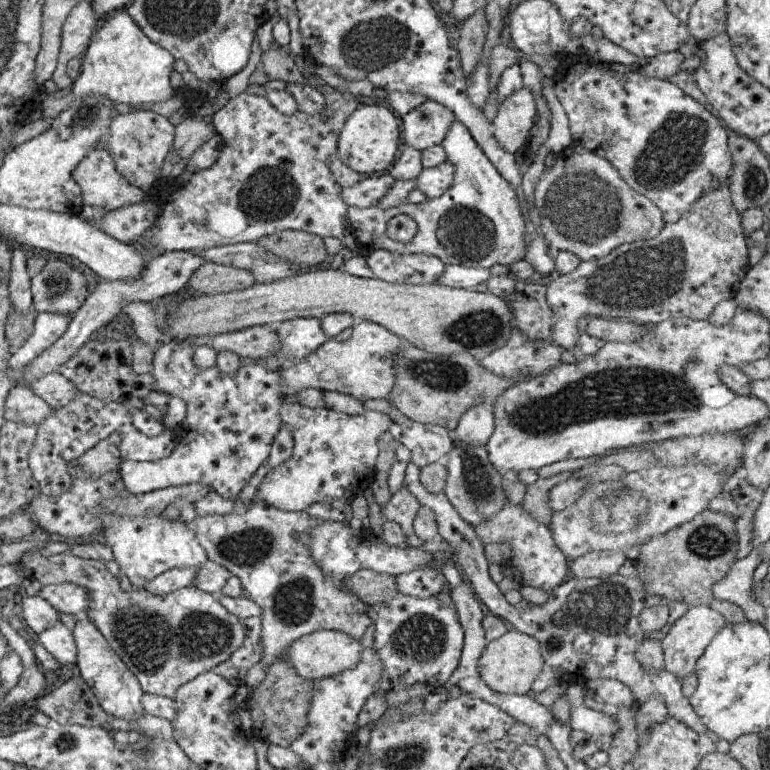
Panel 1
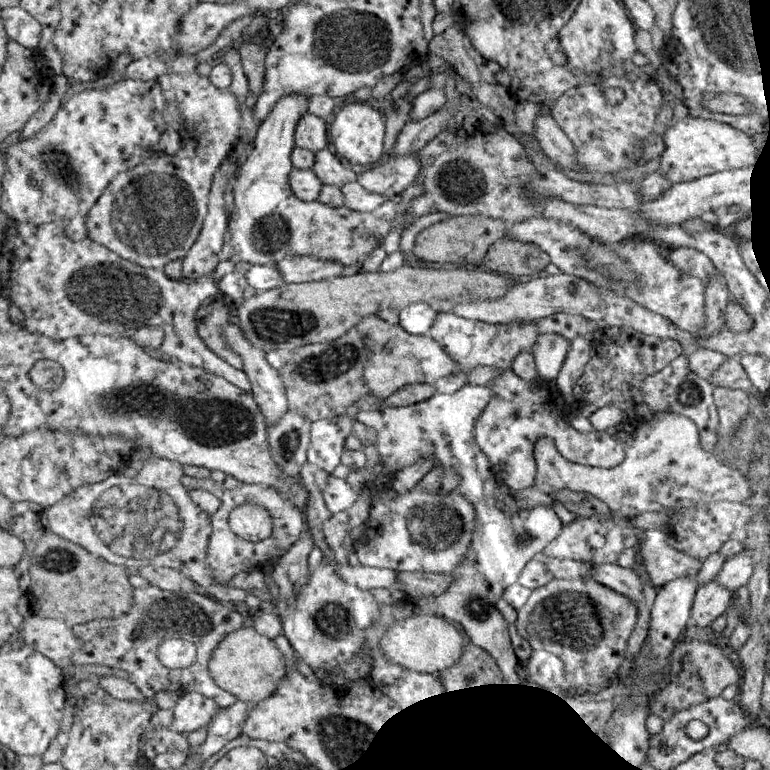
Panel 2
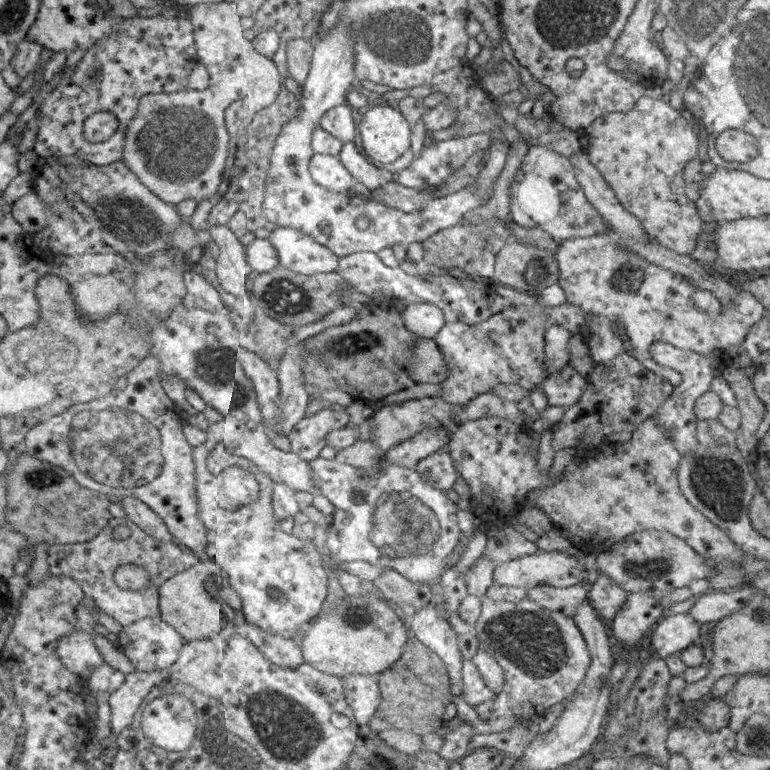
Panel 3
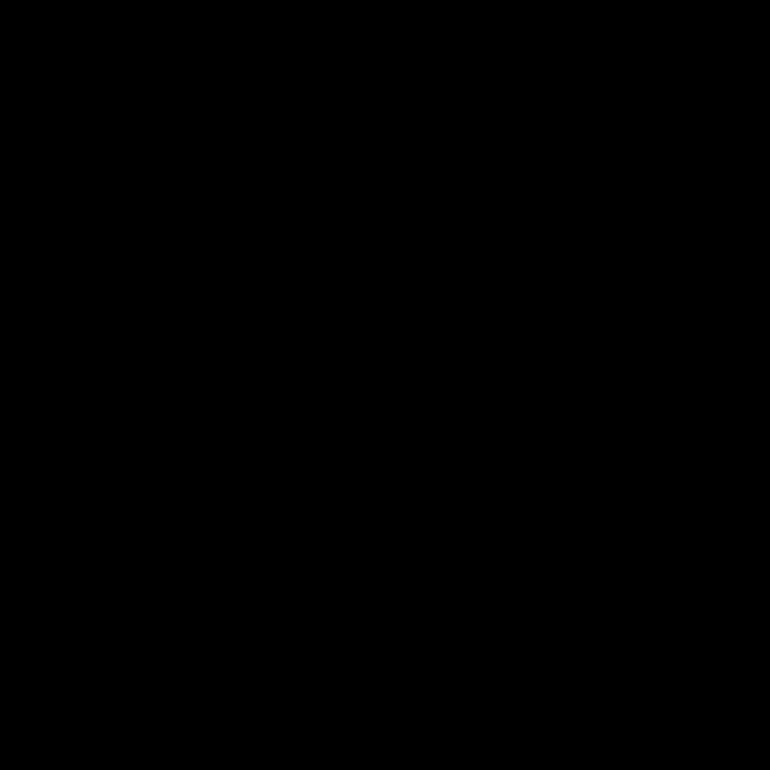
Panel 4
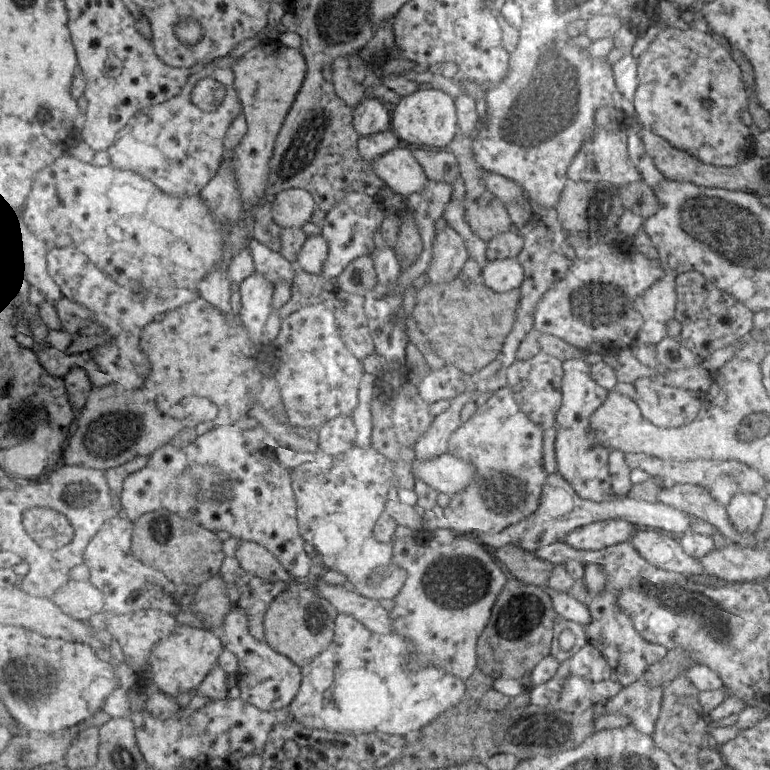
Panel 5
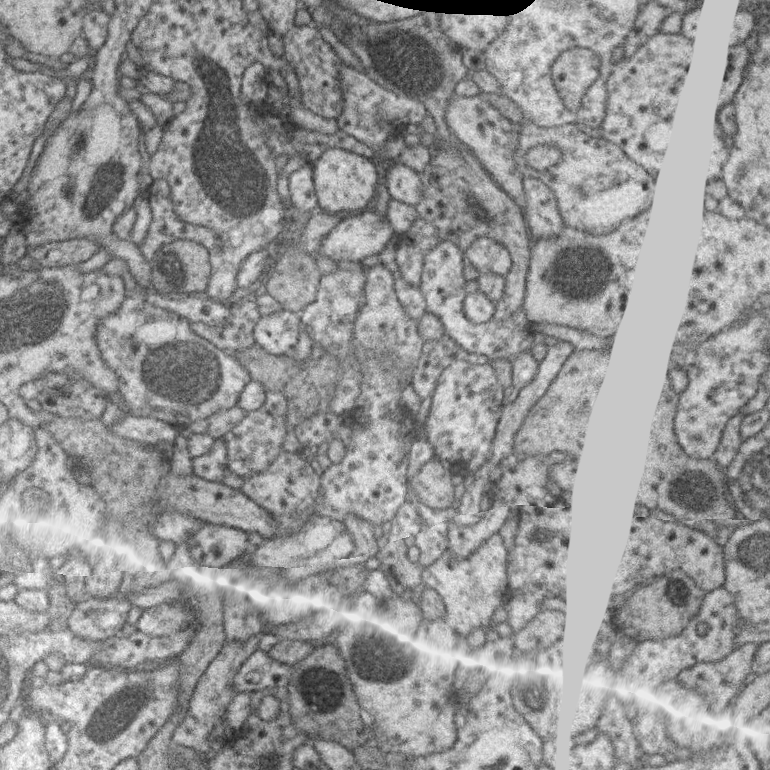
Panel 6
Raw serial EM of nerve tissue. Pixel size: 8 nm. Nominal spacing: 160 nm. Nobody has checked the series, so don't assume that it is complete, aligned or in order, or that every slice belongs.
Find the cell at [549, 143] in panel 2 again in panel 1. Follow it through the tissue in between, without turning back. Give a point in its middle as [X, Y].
[194, 132]

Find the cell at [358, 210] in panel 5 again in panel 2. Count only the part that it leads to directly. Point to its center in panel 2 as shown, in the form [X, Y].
[307, 269]

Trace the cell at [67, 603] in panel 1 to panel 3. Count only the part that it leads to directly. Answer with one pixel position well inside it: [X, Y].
[606, 597]

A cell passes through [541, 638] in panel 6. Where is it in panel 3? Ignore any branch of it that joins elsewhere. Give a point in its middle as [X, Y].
[135, 510]

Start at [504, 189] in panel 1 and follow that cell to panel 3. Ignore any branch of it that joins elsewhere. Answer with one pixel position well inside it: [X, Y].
[291, 199]

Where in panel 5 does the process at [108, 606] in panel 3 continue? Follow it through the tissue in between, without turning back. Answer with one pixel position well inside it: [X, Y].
[247, 594]

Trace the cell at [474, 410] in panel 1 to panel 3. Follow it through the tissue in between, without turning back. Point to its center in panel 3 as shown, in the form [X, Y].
[233, 273]

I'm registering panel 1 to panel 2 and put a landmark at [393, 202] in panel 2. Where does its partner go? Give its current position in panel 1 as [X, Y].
[340, 209]

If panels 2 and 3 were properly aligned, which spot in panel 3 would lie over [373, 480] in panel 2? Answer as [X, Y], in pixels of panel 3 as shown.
[350, 472]

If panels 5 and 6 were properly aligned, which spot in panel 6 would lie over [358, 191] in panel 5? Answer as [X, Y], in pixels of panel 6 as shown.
[421, 249]

